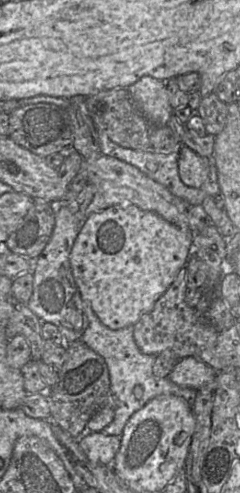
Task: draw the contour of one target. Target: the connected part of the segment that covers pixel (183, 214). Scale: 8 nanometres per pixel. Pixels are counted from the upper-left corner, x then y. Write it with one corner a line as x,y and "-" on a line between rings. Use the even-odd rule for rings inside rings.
101,154
94,160
82,160
81,172
87,176
83,189
83,203
79,211
87,216
116,205
135,205
155,212
180,227
190,227
190,207
186,201
173,195
165,186
141,172
135,166
117,158

